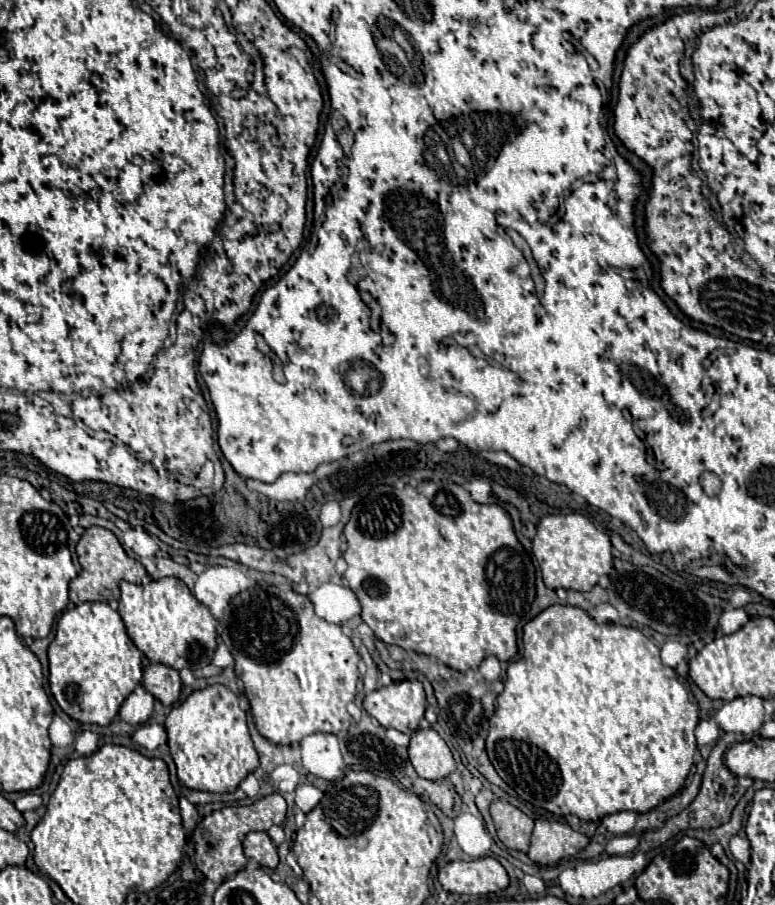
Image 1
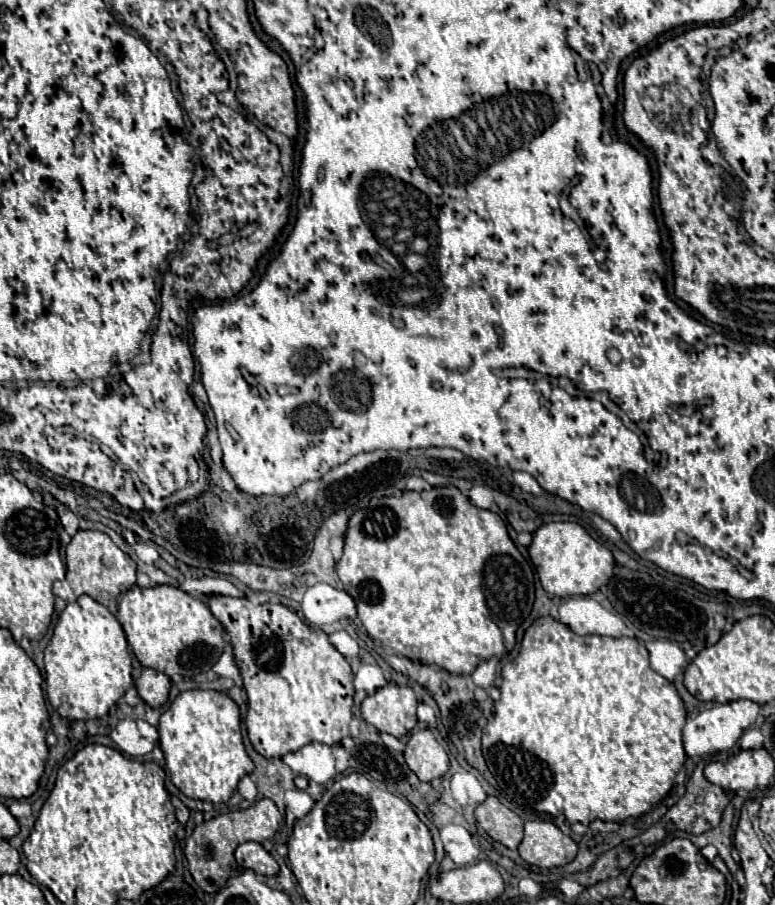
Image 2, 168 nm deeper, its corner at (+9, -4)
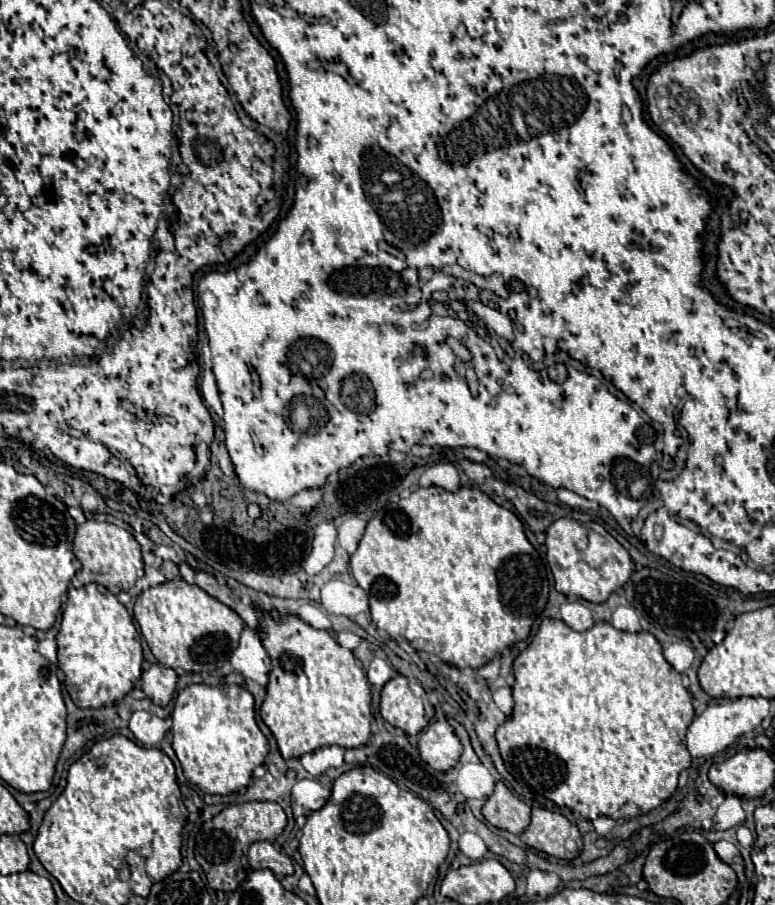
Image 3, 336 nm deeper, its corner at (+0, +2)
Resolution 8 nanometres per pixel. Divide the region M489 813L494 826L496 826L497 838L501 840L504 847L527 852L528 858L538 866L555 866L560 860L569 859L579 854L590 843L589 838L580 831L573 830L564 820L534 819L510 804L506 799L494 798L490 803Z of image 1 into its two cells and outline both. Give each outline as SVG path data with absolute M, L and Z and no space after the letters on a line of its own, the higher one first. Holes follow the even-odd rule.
M494 798L489 813L496 826L497 838L505 848L527 852L531 844L534 817L525 814L506 799Z
M535 819L532 830L531 844L527 851L528 858L538 866L557 865L563 859L569 859L579 854L583 848L587 848L590 839L580 831L573 830L564 820Z

